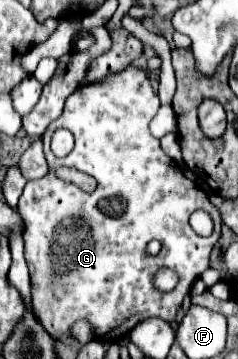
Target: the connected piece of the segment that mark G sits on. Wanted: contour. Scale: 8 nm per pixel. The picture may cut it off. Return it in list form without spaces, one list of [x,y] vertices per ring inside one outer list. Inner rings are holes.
[[[130,65],[122,73],[106,75],[102,81],[84,85],[74,91],[68,97],[60,119],[56,119],[42,135],[44,155],[50,171],[42,179],[26,183],[16,211],[26,221],[24,243],[26,263],[32,279],[32,305],[38,321],[42,321],[42,327],[58,341],[74,343],[74,339],[68,337],[68,331],[76,319],[90,321],[98,329],[98,335],[110,341],[114,341],[116,335],[126,335],[148,317],[162,317],[164,321],[172,321],[178,307],[182,305],[184,295],[190,291],[192,281],[208,269],[212,247],[220,237],[222,219],[218,209],[210,203],[208,195],[194,181],[184,177],[178,165],[162,151],[160,141],[152,137],[148,125],[158,109],[160,101],[150,85],[146,71]],[[56,129],[68,129],[76,139],[72,153],[64,159],[54,157],[50,151],[50,139]],[[60,165],[74,167],[82,173],[92,175],[98,181],[96,191],[88,195],[80,187],[58,179],[52,171]],[[196,209],[204,209],[206,213],[210,213],[214,221],[214,231],[210,237],[196,235],[188,225],[188,217]],[[152,239],[158,239],[162,243],[162,249],[156,257],[150,257],[146,253],[146,245]],[[160,267],[170,267],[180,275],[176,289],[170,293],[158,291],[152,283],[154,273]]]

